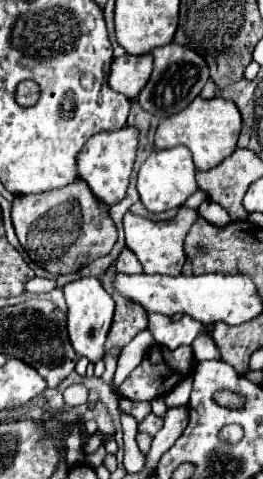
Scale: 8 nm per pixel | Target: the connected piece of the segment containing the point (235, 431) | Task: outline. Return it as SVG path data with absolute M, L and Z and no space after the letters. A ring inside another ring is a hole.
M227 425L227 427L223 427L221 433L219 433L219 439L221 439L223 443L229 443L229 445L239 443L241 437L243 437L243 429L241 429L239 425Z

